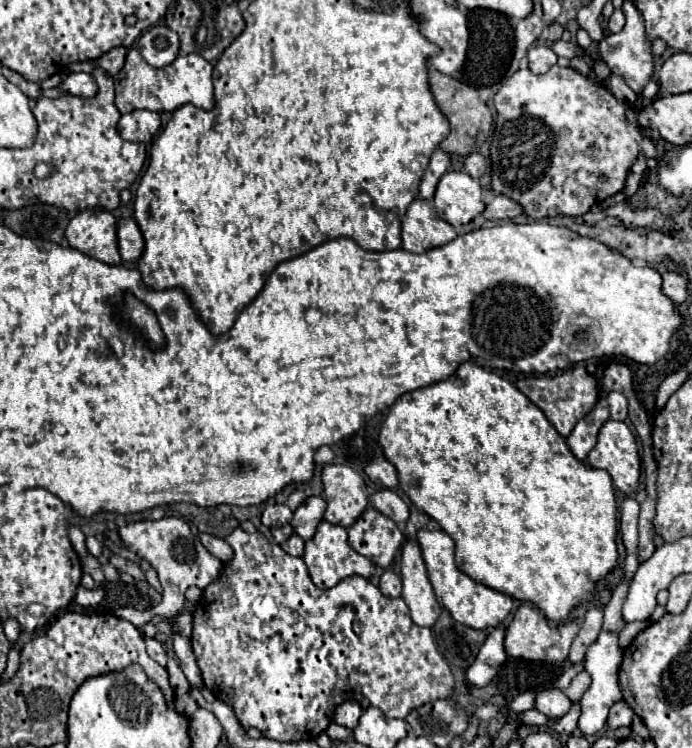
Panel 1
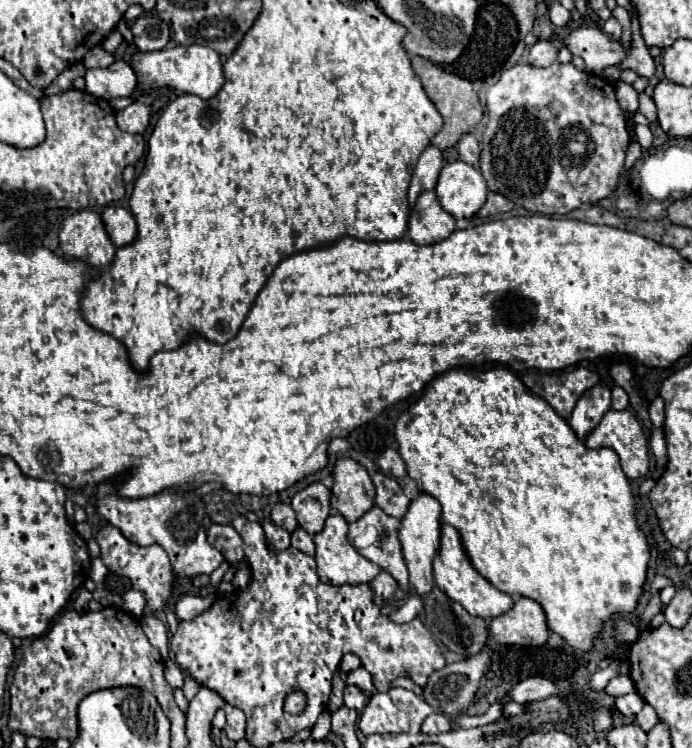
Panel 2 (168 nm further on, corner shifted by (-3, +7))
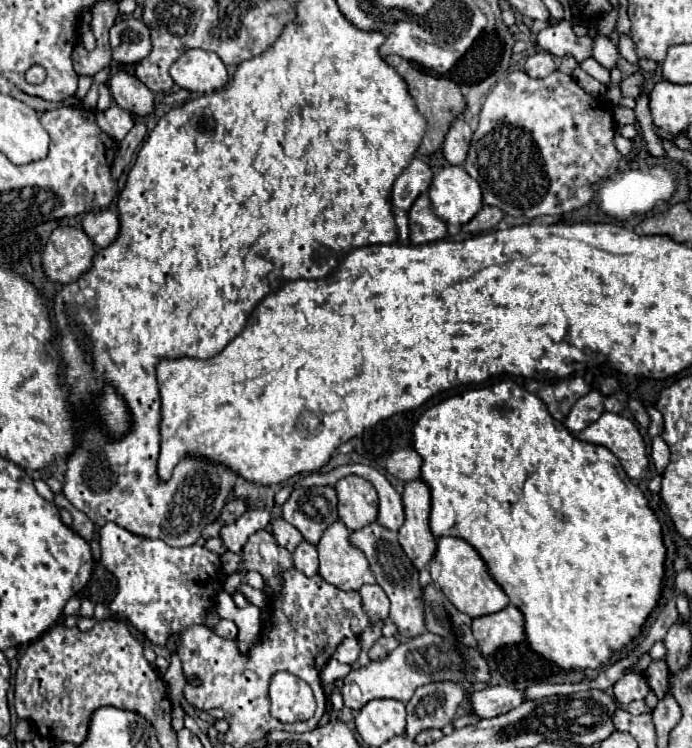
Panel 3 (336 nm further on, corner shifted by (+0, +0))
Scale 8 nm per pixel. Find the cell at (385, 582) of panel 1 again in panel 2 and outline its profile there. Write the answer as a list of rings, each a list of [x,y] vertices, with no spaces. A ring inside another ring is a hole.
[[[382,570],[382,572],[370,582],[370,588],[372,588],[376,600],[378,600],[380,604],[386,604],[388,600],[394,598],[394,592],[396,592],[396,580],[394,580],[388,572]]]

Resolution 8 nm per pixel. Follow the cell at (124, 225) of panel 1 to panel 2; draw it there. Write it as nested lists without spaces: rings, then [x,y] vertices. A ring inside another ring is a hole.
[[[106,206],[100,218],[114,246],[126,246],[136,238],[136,222],[130,210],[122,206]]]

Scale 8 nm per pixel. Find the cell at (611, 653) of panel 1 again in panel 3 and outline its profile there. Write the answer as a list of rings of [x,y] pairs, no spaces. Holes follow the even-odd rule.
[[[627,673],[613,685],[613,697],[619,705],[629,705],[635,699],[645,699],[649,693],[649,685],[641,673]]]

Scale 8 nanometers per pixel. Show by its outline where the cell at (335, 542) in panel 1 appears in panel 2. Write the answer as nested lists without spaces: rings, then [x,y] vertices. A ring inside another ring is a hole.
[[[334,514],[326,520],[326,528],[314,536],[318,576],[324,584],[334,584],[334,586],[362,584],[362,582],[370,582],[380,572],[380,568],[374,562],[358,554],[358,550],[348,542],[346,534],[348,534],[348,522],[340,514]]]

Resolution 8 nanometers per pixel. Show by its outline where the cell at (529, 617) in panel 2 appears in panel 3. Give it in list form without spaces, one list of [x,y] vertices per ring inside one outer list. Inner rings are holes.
[[[507,605],[499,613],[473,619],[471,629],[483,655],[491,655],[503,645],[515,645],[525,639],[525,617],[515,605]]]

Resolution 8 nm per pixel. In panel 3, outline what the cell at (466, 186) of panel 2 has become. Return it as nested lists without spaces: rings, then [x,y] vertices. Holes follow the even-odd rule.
[[[453,165],[435,175],[429,197],[435,215],[453,225],[469,223],[483,207],[479,183],[463,167]]]

